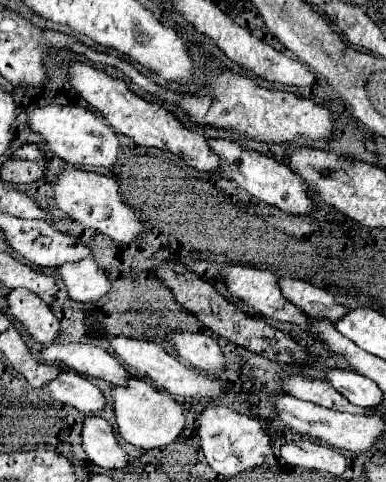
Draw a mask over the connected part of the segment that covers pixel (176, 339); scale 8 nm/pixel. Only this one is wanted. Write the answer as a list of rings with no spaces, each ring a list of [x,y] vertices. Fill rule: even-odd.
[[[171,333],[169,341],[181,359],[189,361],[189,365],[201,371],[221,375],[227,365],[217,341],[205,333]]]

